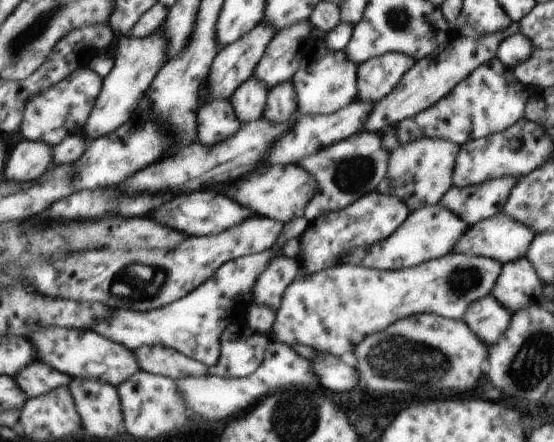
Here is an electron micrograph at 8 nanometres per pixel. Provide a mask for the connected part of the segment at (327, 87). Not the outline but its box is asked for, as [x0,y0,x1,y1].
[290,38,358,115]

